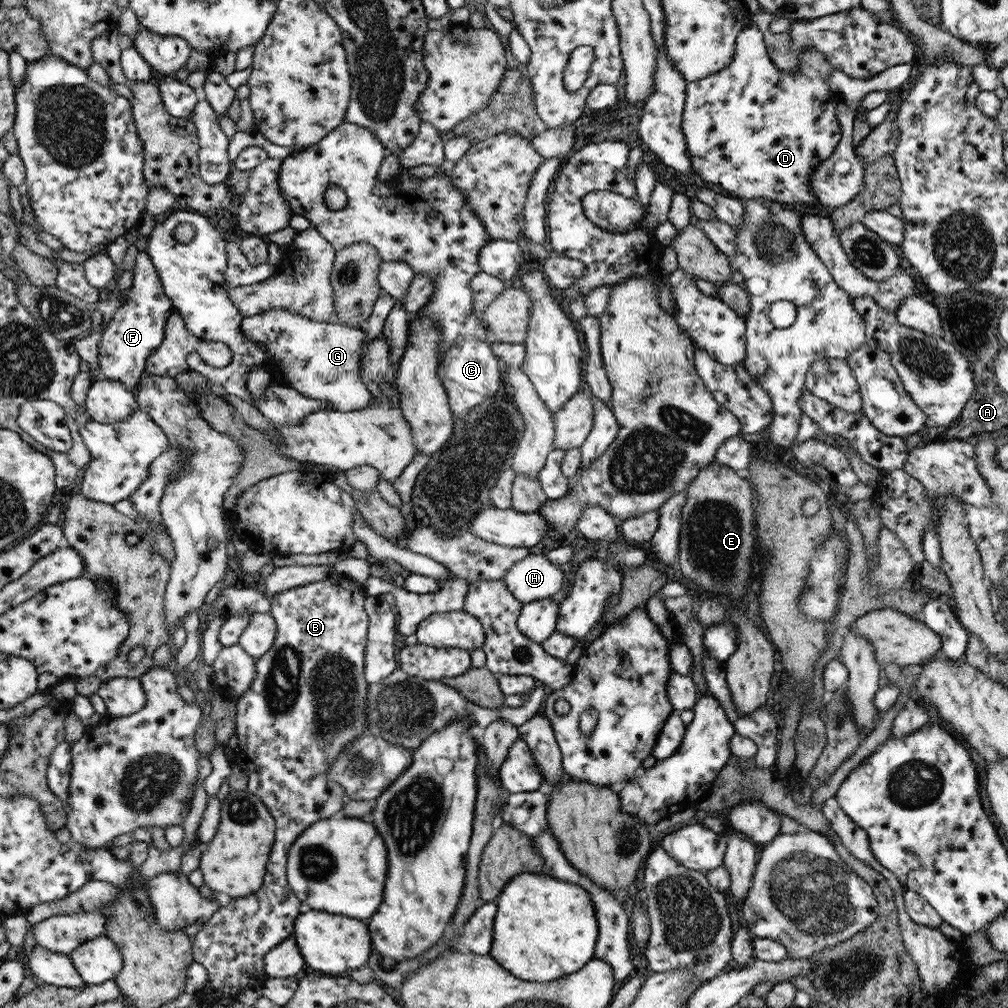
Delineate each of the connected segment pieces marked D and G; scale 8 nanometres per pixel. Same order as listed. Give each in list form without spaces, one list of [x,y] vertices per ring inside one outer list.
[[[749,26],[745,30],[740,31],[740,34],[738,34],[736,38],[736,50],[734,50],[732,64],[728,64],[724,70],[720,70],[720,72],[717,72],[716,74],[710,74],[711,76],[705,77],[703,80],[687,82],[687,96],[683,110],[682,128],[688,154],[692,162],[692,168],[696,170],[696,173],[702,180],[711,184],[719,184],[720,190],[727,190],[732,196],[740,198],[741,200],[772,199],[792,206],[802,206],[803,208],[808,208],[810,213],[816,213],[817,211],[822,210],[823,205],[820,204],[820,200],[810,192],[808,179],[810,179],[810,175],[814,173],[814,169],[818,167],[818,163],[826,160],[826,158],[832,155],[832,151],[834,151],[836,145],[840,143],[840,139],[844,136],[844,123],[838,120],[838,114],[836,114],[838,98],[834,96],[834,92],[830,91],[827,86],[829,75],[832,71],[836,70],[836,68],[832,68],[832,64],[824,58],[824,54],[818,52],[818,50],[814,50],[814,48],[808,48],[808,50],[800,52],[798,59],[800,59],[798,72],[786,74],[786,72],[778,70],[771,61],[768,52],[766,52],[764,35],[760,30],[755,26]]]
[[[274,308],[243,317],[240,329],[250,341],[266,347],[272,362],[282,368],[287,386],[306,397],[330,401],[334,410],[340,412],[350,413],[368,406],[371,394],[360,379],[360,344],[366,337],[362,328],[312,320],[288,309]]]

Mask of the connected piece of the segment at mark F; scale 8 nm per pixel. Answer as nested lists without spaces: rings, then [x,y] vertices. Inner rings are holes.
[[[146,250],[138,251],[133,268],[132,287],[126,291],[128,301],[116,310],[98,343],[98,364],[103,378],[122,381],[128,389],[140,382],[148,358],[160,347],[160,342],[164,340],[166,320],[172,312],[172,300],[164,292],[163,281]]]

